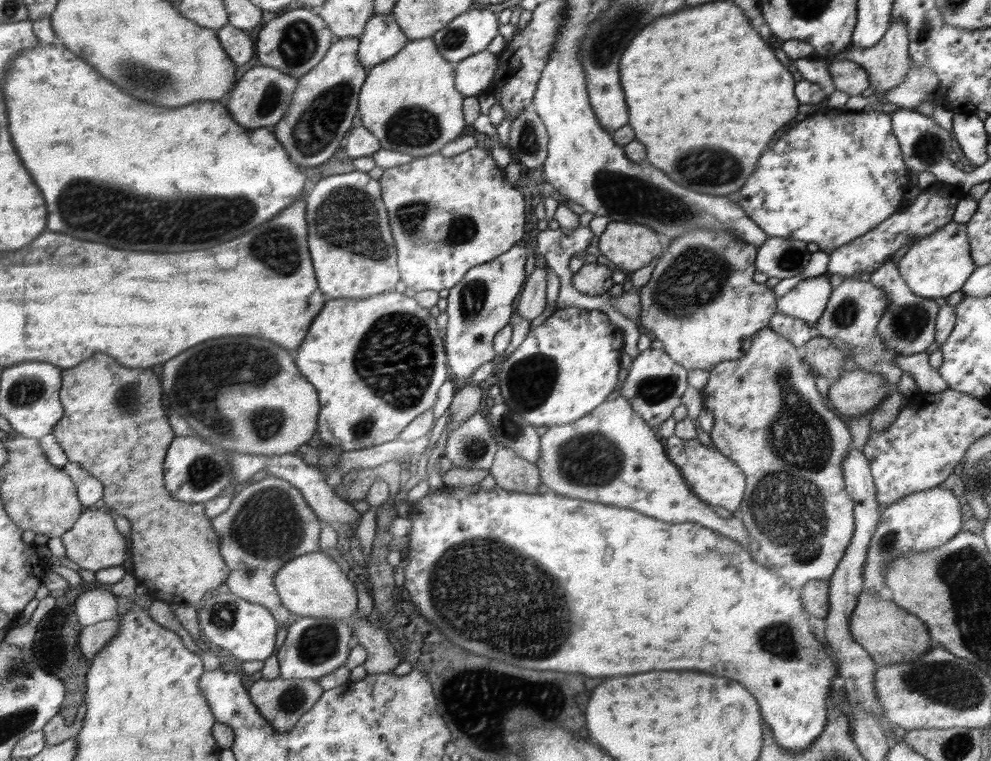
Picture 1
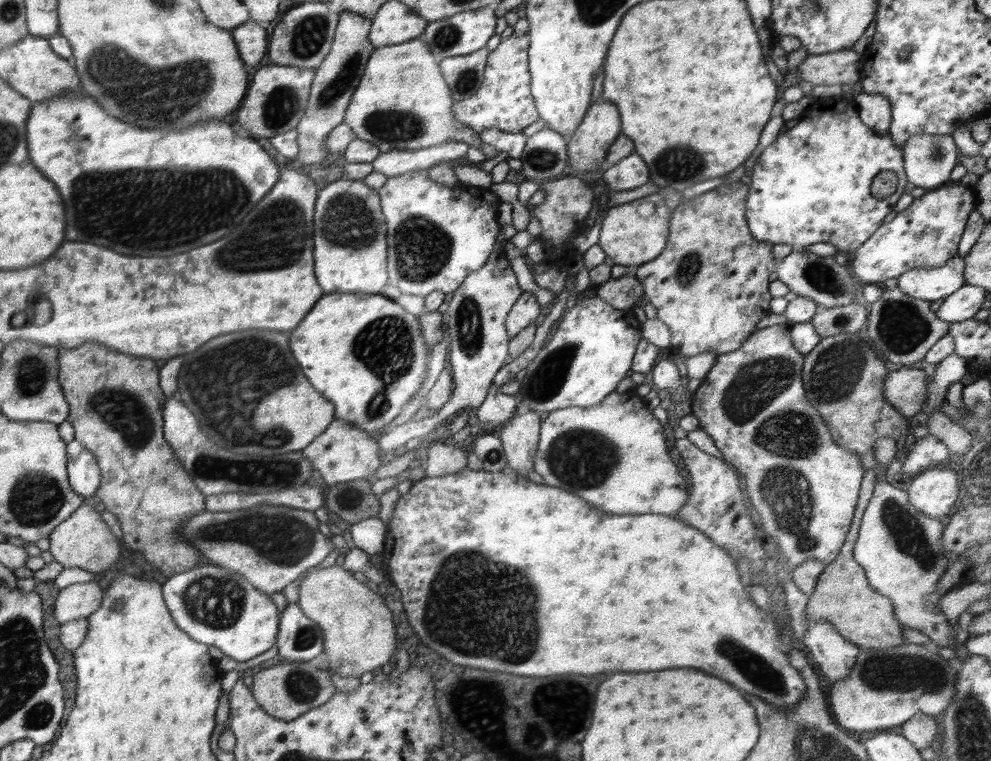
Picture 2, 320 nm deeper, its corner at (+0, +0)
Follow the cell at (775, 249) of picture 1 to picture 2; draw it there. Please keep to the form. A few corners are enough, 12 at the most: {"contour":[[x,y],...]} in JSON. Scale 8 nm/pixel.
{"contour":[[796,249],[777,280],[821,309],[848,306],[860,284],[833,256]]}

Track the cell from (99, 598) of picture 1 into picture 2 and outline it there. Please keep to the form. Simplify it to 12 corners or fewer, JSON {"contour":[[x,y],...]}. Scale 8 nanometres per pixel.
{"contour":[[96,581],[60,589],[54,605],[62,625],[90,617],[105,591]]}

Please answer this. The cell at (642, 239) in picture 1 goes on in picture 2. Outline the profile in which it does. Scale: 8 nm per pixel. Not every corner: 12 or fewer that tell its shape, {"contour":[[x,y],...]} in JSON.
{"contour":[[683,191],[613,206],[597,244],[635,268],[666,247]]}

